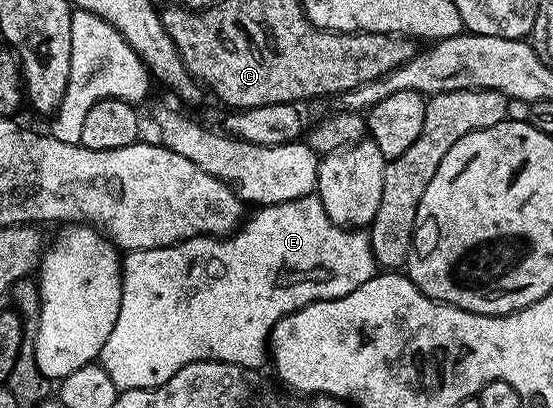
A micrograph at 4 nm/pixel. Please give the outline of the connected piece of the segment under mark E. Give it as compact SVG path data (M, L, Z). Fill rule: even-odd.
M317 194L306 195L302 197L296 197L294 200L290 201L282 201L279 204L267 204L265 206L259 207L257 209L258 212L254 217L251 218L250 221L247 222L246 228L242 228L239 230L235 236L230 236L227 240L218 240L222 238L215 238L210 234L194 234L191 235L190 239L182 240L178 244L170 244L166 248L149 248L148 250L136 250L135 252L126 252L125 255L121 257L120 267L122 270L122 296L118 299L120 302L120 310L118 311L118 317L116 318L116 322L112 326L112 332L108 334L108 338L104 342L102 349L98 354L98 360L100 361L102 368L108 374L108 378L112 378L112 382L119 388L120 390L125 390L128 388L158 388L164 382L168 382L168 378L172 378L172 374L176 374L180 369L183 368L186 364L195 364L198 360L219 360L220 362L228 362L229 364L237 364L241 368L253 368L255 370L261 369L263 366L262 363L267 363L268 360L268 341L270 339L270 332L273 331L274 327L278 325L283 318L285 318L288 314L292 314L296 310L300 310L304 306L308 306L309 304L315 304L318 300L335 300L336 298L340 298L344 294L348 294L352 290L356 290L356 286L360 286L364 282L368 282L376 275L376 252L372 247L372 240L369 240L368 237L365 236L365 231L362 230L347 230L341 224L334 224L328 218L328 214L324 210L324 206L320 202L320 198Z

